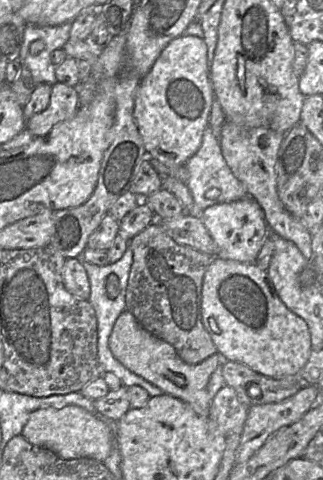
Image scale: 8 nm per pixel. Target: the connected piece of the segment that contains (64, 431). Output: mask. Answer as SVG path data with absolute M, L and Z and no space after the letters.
M82 407L41 408L30 413L21 435L32 445L52 450L64 460L90 458L104 462L112 450L112 432L95 415Z

